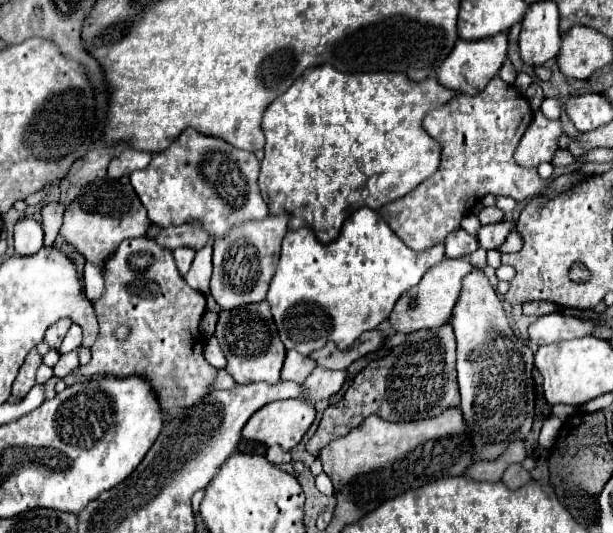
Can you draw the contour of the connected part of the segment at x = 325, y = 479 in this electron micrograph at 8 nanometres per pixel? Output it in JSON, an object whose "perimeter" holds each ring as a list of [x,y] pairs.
{"perimeter":[[[319,473],[317,479],[315,479],[315,485],[323,495],[333,495],[333,483],[331,483],[327,473]]]}

